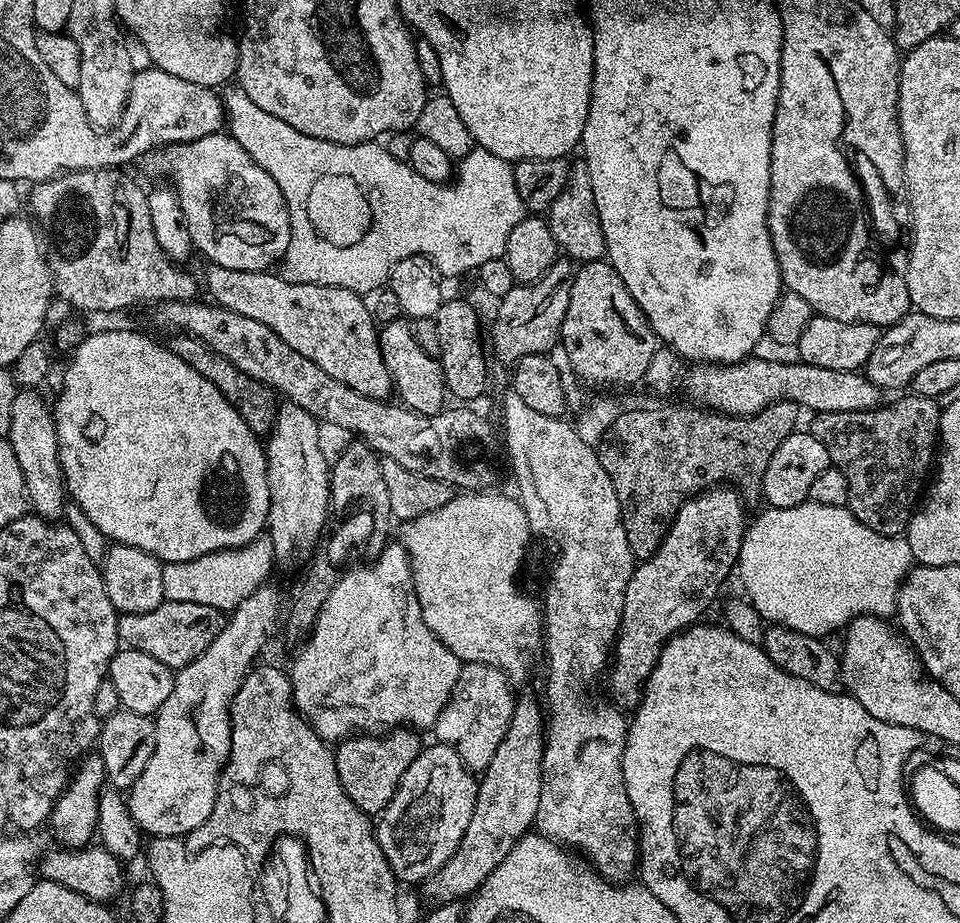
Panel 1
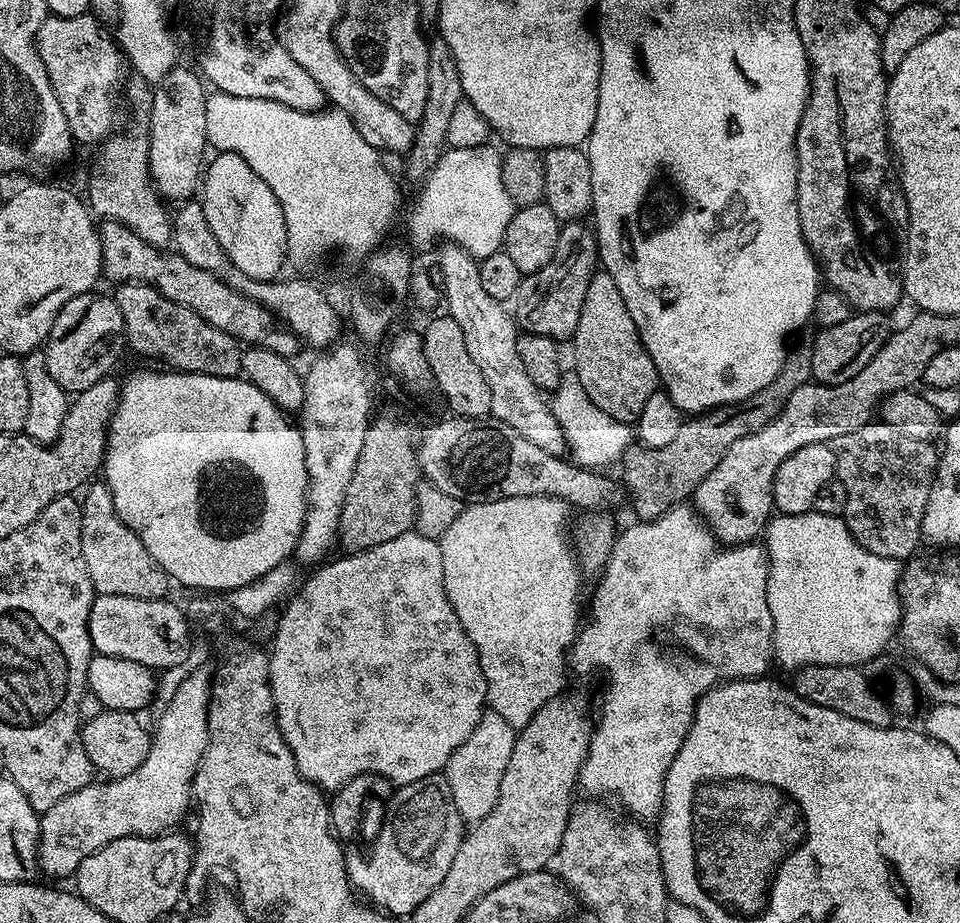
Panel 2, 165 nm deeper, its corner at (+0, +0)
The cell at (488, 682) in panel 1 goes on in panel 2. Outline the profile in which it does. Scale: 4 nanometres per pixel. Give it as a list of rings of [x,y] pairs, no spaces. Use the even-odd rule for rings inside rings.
[[[491,710],[485,711],[470,738],[466,738],[466,742],[462,742],[448,760],[446,779],[450,794],[454,798],[454,806],[458,806],[458,814],[469,825],[479,824],[494,810],[502,790],[502,774],[506,774],[506,762],[510,762],[510,754],[514,750],[516,734],[517,729],[511,728],[506,718]]]

